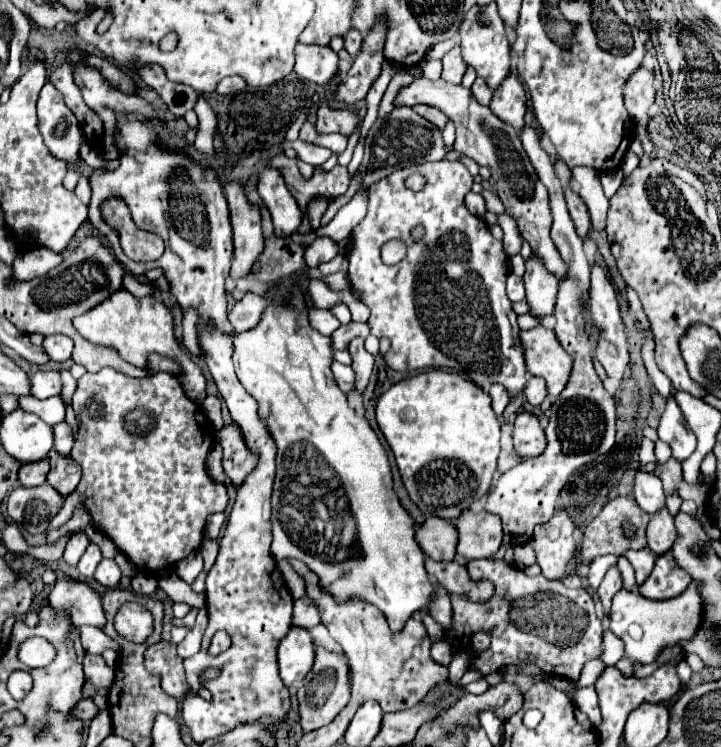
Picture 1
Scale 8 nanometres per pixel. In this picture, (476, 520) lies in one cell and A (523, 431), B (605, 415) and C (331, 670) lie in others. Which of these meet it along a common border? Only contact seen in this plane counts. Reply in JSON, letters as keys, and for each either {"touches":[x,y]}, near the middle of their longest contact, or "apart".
{"A":"apart","B":{"touches":[500,522]},"C":"apart"}

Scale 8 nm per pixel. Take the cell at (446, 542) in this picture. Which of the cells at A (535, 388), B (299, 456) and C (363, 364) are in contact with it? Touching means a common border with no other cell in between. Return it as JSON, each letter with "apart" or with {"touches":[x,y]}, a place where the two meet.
{"A":"apart","B":{"touches":[418,542]},"C":"apart"}

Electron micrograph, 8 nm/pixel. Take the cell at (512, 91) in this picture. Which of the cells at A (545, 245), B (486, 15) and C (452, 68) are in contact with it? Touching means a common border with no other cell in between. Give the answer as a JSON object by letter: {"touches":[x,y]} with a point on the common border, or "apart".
{"A":{"touches":[501,119]},"B":{"touches":[502,81]},"C":"apart"}

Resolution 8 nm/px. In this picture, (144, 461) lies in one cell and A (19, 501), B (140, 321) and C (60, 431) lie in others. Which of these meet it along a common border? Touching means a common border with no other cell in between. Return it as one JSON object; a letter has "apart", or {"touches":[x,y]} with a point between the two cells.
{"A":{"touches":[55,515]},"B":{"touches":[185,393]},"C":{"touches":[72,444]}}

